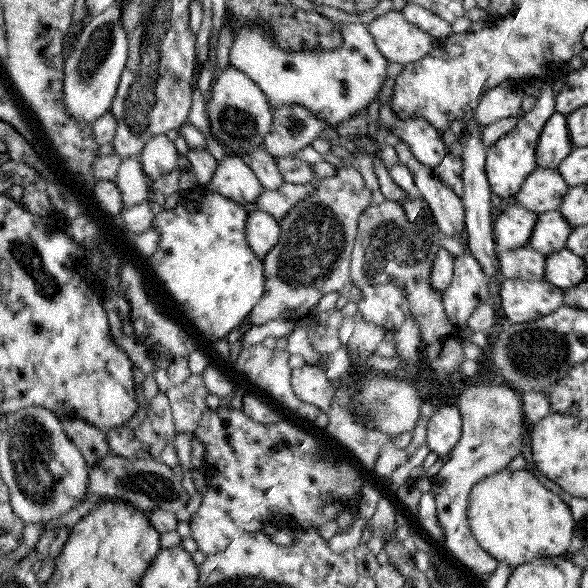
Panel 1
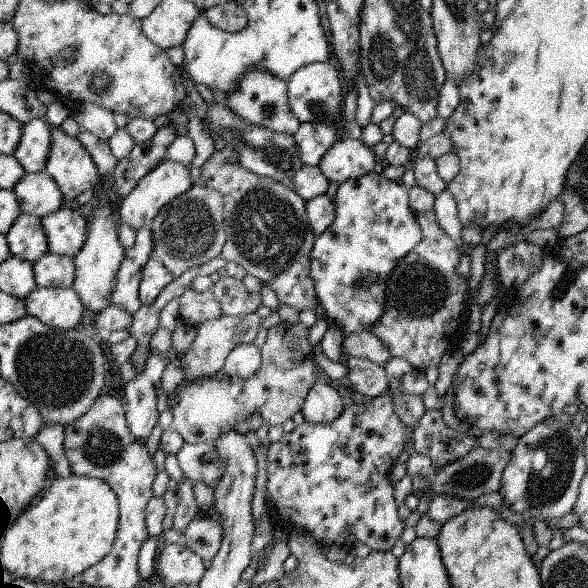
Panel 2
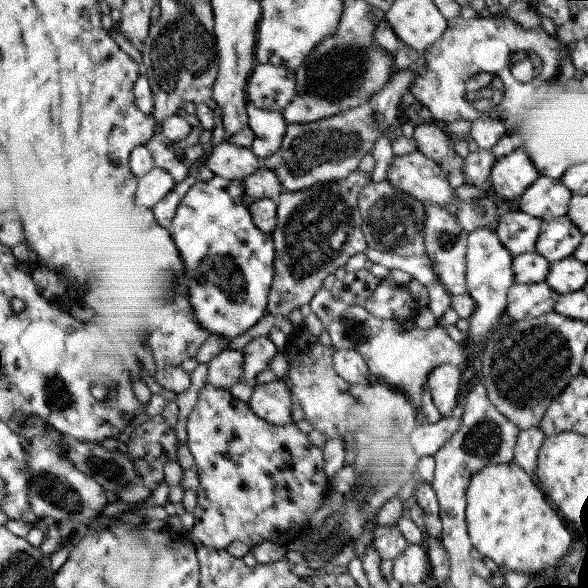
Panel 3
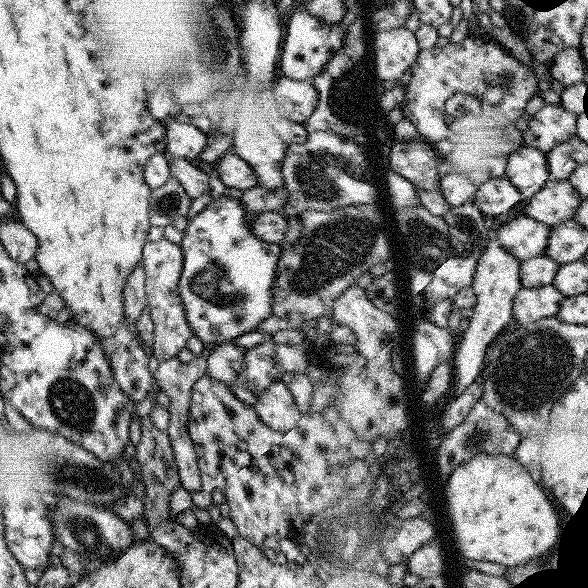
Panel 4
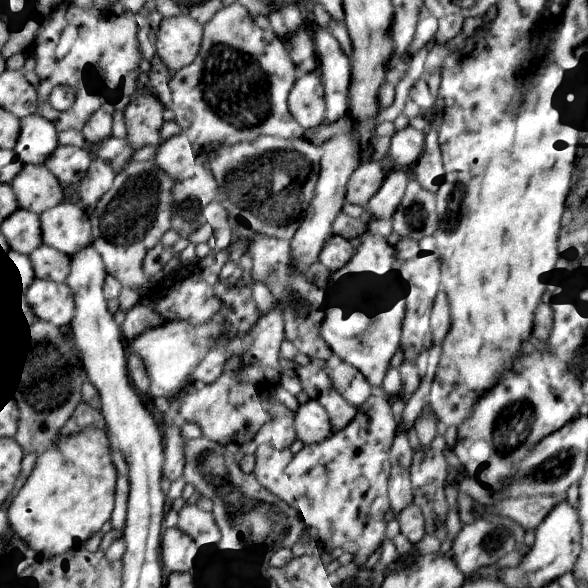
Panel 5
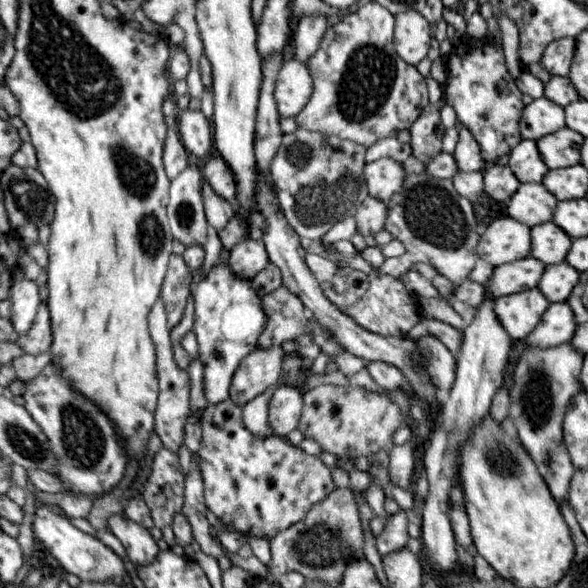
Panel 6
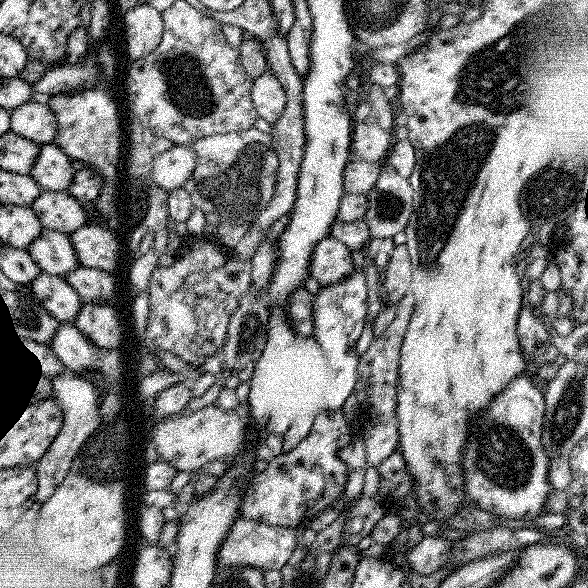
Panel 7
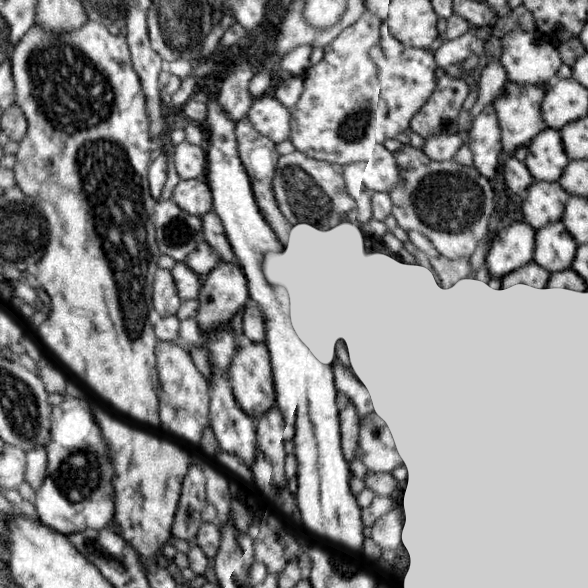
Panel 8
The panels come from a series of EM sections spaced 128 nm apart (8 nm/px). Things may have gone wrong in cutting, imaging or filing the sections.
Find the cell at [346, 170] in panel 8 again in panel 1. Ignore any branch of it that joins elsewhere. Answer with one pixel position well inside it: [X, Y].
[450, 215]

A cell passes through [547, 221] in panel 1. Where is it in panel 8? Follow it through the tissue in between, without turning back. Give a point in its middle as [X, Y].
[554, 249]

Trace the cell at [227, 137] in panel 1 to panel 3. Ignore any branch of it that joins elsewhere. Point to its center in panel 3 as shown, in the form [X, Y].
[271, 86]

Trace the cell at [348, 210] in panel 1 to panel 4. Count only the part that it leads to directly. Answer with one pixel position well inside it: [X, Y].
[342, 243]

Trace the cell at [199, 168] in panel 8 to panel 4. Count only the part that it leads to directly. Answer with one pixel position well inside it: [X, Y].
[184, 142]

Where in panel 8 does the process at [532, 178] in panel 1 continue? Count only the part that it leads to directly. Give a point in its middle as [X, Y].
[543, 202]

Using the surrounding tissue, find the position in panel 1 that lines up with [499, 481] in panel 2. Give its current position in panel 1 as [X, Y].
[97, 489]

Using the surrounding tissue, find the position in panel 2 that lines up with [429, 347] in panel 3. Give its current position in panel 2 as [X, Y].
[156, 355]

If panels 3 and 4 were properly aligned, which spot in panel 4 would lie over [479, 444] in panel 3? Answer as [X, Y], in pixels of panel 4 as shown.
[468, 443]

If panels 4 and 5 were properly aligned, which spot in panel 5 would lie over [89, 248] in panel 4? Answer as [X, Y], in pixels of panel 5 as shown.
[505, 246]

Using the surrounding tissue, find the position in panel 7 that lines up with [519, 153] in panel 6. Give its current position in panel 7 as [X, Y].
[62, 153]

